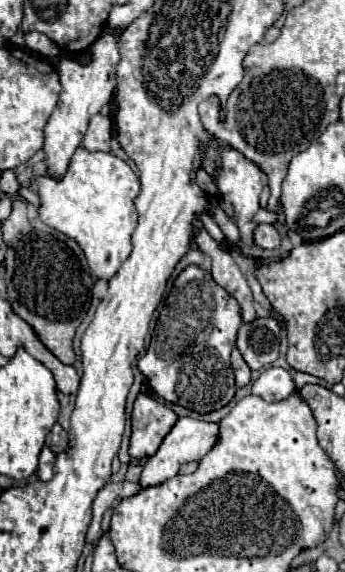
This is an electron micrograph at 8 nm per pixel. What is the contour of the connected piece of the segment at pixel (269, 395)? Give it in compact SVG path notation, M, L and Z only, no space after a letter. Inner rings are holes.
M268 368L252 384L252 394L260 396L268 402L280 402L286 396L290 396L290 392L294 392L294 390L296 390L296 386L284 368Z

